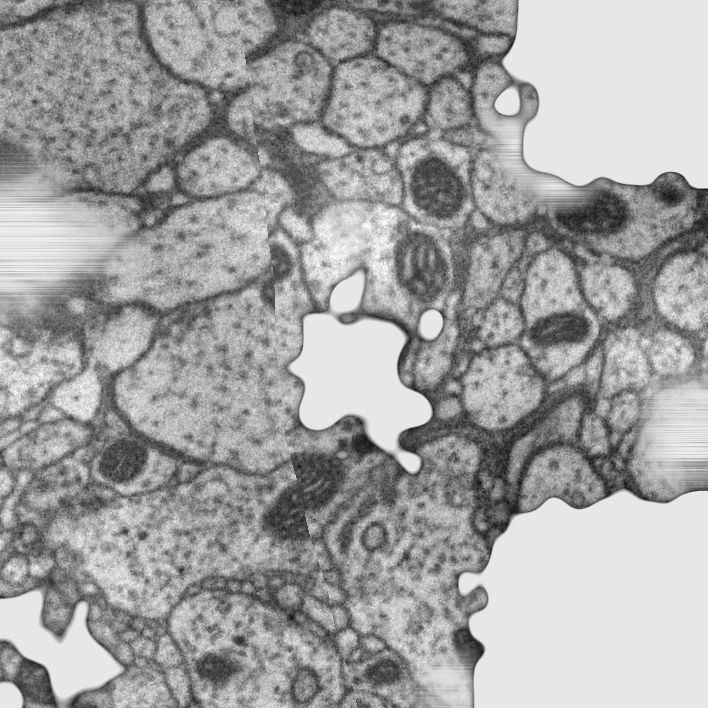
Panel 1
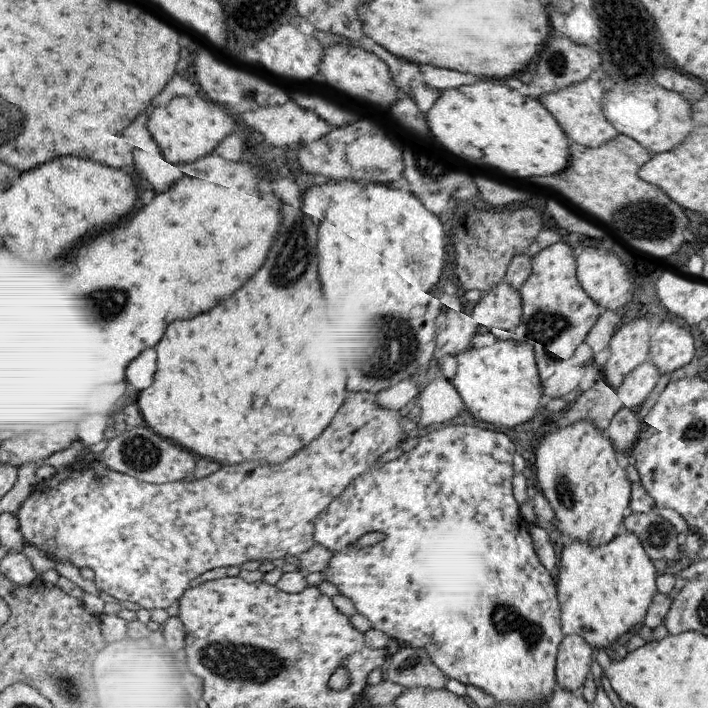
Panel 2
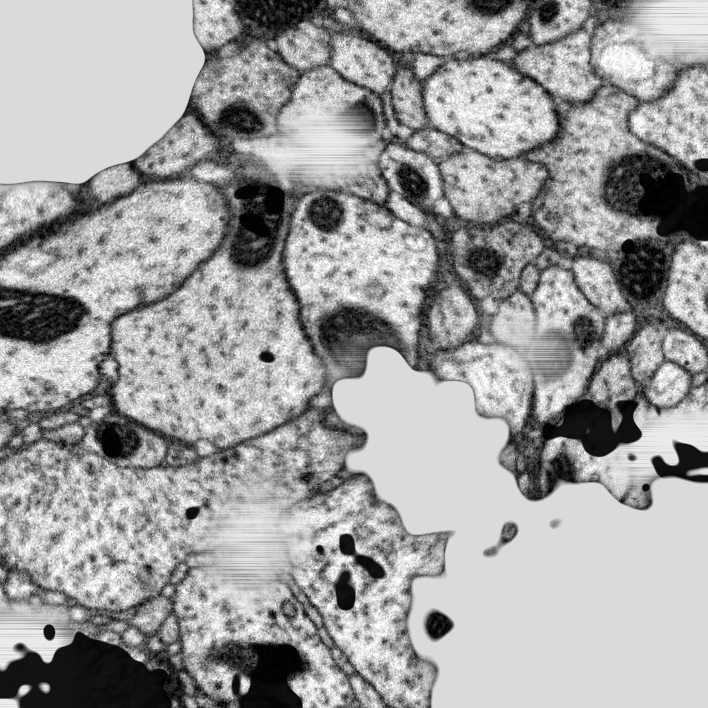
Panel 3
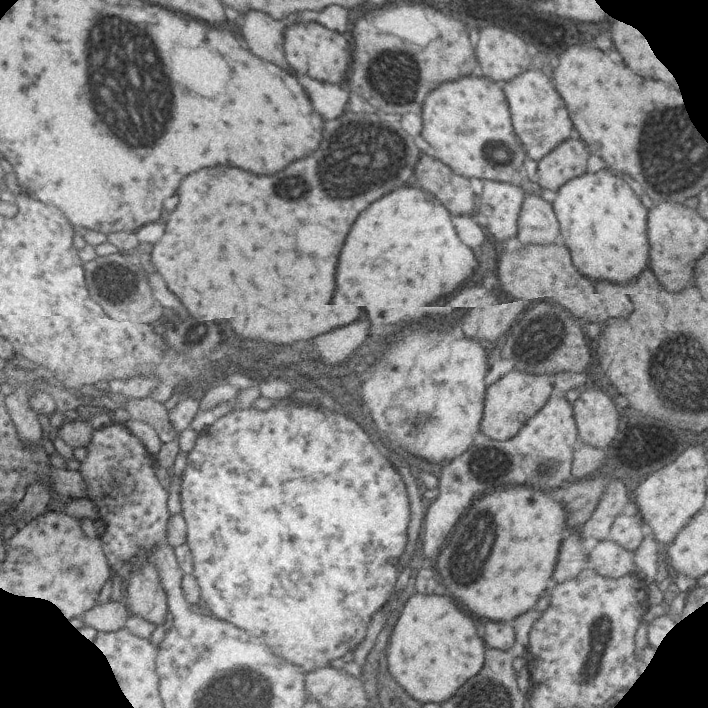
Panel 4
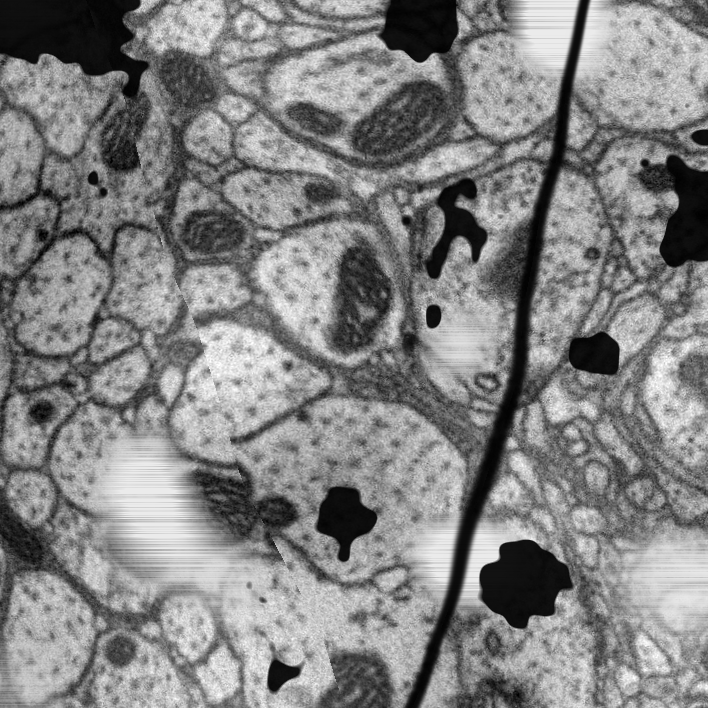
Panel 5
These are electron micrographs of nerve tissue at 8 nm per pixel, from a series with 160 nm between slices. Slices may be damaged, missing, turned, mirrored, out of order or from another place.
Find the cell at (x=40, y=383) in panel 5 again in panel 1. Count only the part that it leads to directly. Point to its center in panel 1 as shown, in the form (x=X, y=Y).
(x=449, y=108)

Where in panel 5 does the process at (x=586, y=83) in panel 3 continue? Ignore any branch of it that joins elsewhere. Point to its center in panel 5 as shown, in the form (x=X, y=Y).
(x=13, y=240)

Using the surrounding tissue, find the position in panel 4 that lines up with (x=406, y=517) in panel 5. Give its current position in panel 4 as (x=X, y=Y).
(x=209, y=252)

